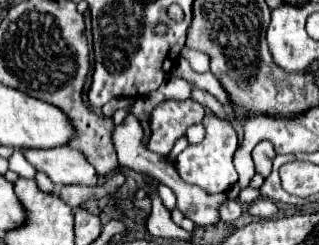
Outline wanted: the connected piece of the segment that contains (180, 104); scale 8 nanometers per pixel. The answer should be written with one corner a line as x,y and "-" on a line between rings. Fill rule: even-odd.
164,100
164,102
160,102
152,110
152,120
150,120
152,138
146,148
150,152
170,152
174,146
174,140
180,138
188,126
202,122
202,118
204,118
204,108
198,102
192,102
192,100

